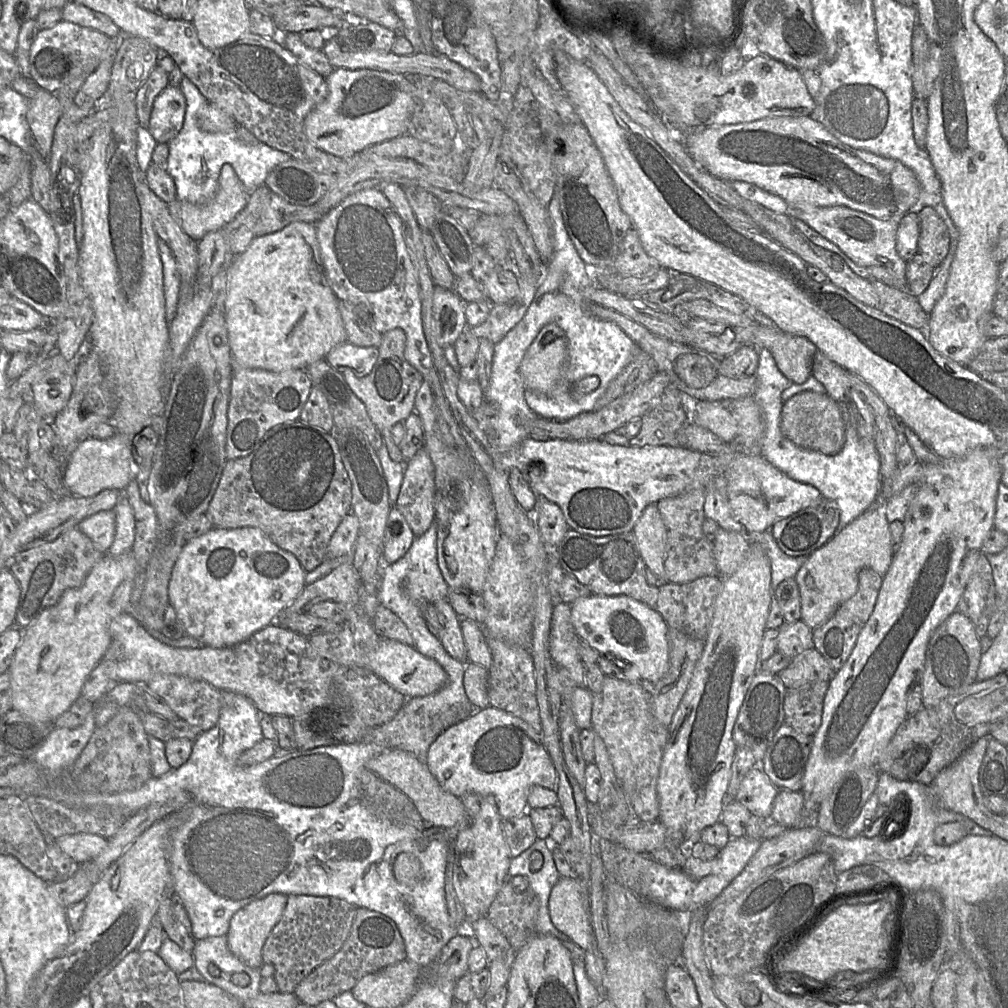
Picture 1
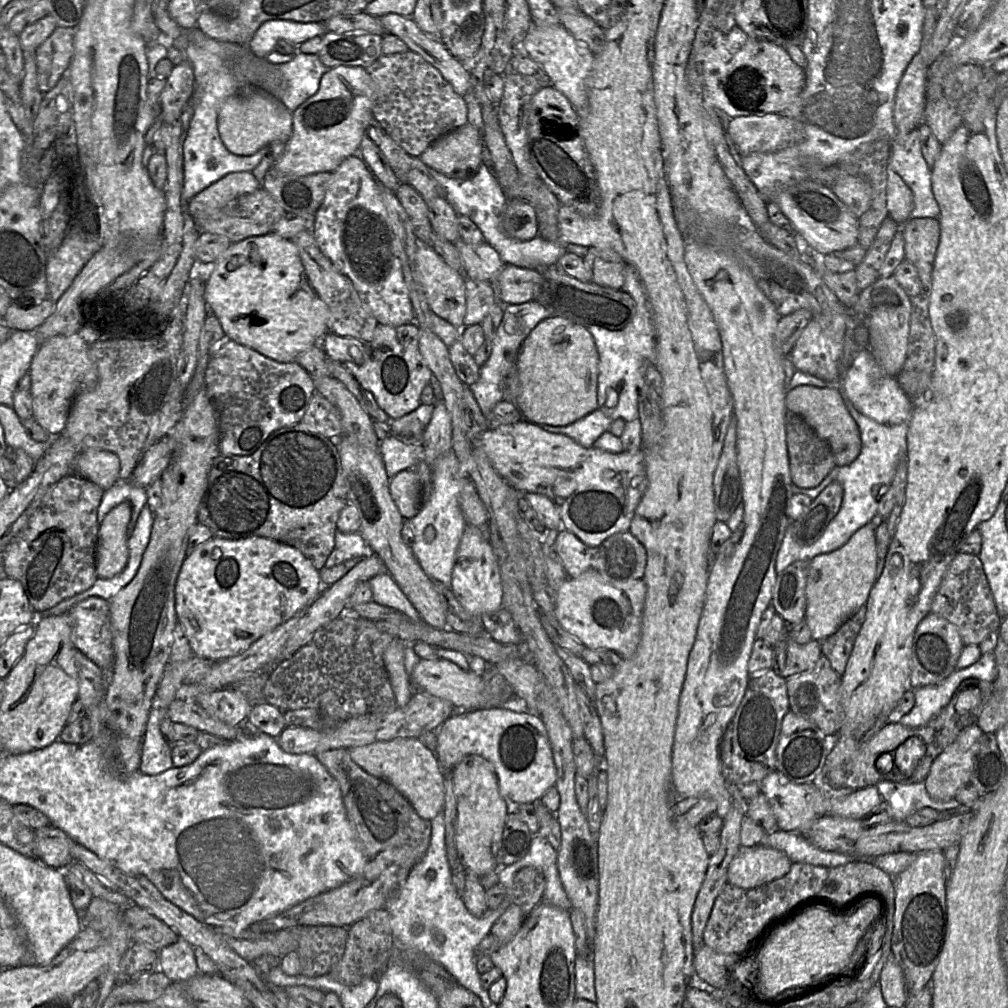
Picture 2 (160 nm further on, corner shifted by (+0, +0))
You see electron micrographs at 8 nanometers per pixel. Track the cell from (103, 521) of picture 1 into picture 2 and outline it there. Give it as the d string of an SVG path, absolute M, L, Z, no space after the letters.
M131 481L117 482L109 490L105 491L97 511L99 525L104 521L108 513L123 502L129 502L132 507L131 518L127 526L127 535L130 537L134 531L138 516L146 506L146 488L138 486Z

